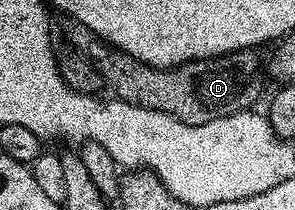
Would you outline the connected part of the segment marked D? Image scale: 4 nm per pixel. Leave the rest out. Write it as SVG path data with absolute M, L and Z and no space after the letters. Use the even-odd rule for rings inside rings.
M70 18L64 21L63 32L67 35L66 43L75 51L80 52L82 56L87 57L101 74L104 85L108 89L112 88L115 91L112 93L127 104L141 106L145 110L157 110L161 114L169 114L186 124L204 124L250 109L254 105L251 103L259 96L259 80L255 75L261 72L261 60L259 64L254 51L231 52L227 56L217 56L214 60L191 60L187 64L180 64L178 68L154 68L125 54L120 48L111 47L96 32L89 30L89 26Z

